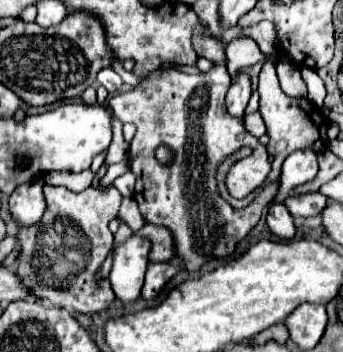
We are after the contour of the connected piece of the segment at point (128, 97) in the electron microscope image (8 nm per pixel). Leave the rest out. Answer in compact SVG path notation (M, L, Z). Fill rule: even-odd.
M204 28L192 34L196 54L214 62L208 72L184 74L176 70L152 72L146 82L130 92L118 92L110 98L112 112L122 122L136 124L136 134L130 142L130 170L136 176L134 200L146 222L160 224L172 230L176 252L184 258L188 272L198 270L208 258L232 254L236 244L258 224L262 210L278 192L278 180L268 184L246 208L236 210L216 194L214 168L218 162L244 146L244 140L256 140L244 128L244 118L232 118L224 106L224 96L230 86L226 70L224 42ZM166 144L176 152L172 166L160 166L154 158L156 146Z

